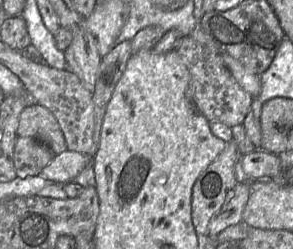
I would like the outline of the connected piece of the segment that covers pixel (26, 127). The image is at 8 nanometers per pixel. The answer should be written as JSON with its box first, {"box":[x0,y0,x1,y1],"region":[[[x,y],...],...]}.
{"box":[17,103,67,155],"region":[[[34,103],[20,113],[17,137],[33,137],[45,143],[54,155],[67,150],[63,132],[55,116],[44,106]]]}

